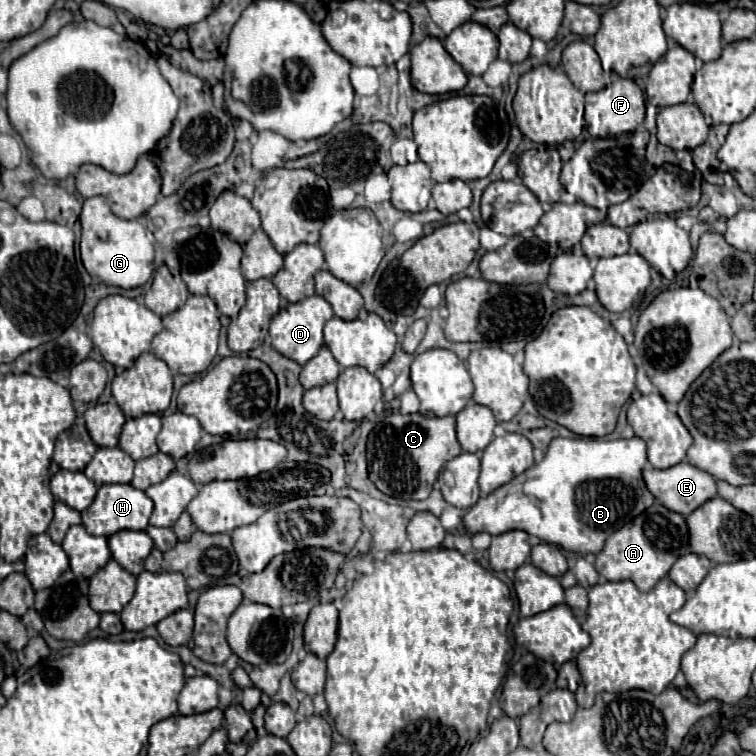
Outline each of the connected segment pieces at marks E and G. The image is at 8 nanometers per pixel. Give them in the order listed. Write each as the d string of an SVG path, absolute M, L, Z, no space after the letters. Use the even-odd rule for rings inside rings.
M679 462L667 470L657 470L657 468L645 468L643 470L643 478L645 484L649 488L649 492L669 510L679 512L683 516L691 514L693 510L697 510L701 504L705 504L707 500L713 500L717 496L717 482L711 474L707 474L705 470L691 466L689 462Z
M93 196L83 202L81 220L81 260L85 270L109 286L137 288L153 274L153 242L147 238L147 228L137 220L117 218L103 196Z

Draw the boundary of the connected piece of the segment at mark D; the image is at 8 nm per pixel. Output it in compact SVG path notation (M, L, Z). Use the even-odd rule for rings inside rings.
M317 294L305 300L299 300L295 304L287 304L285 308L281 308L281 312L277 312L277 316L273 318L273 324L269 326L273 348L285 358L291 358L299 364L309 362L323 346L323 326L331 318L333 318L331 304L323 296L317 296Z

